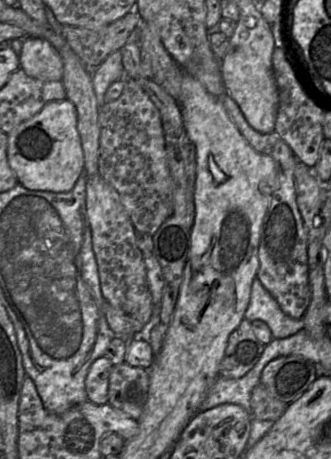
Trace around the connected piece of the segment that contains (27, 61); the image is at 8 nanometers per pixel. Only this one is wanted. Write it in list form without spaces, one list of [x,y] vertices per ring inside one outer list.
[[[27,37],[22,45],[20,67],[42,81],[62,81],[63,60],[52,44],[43,38]]]

